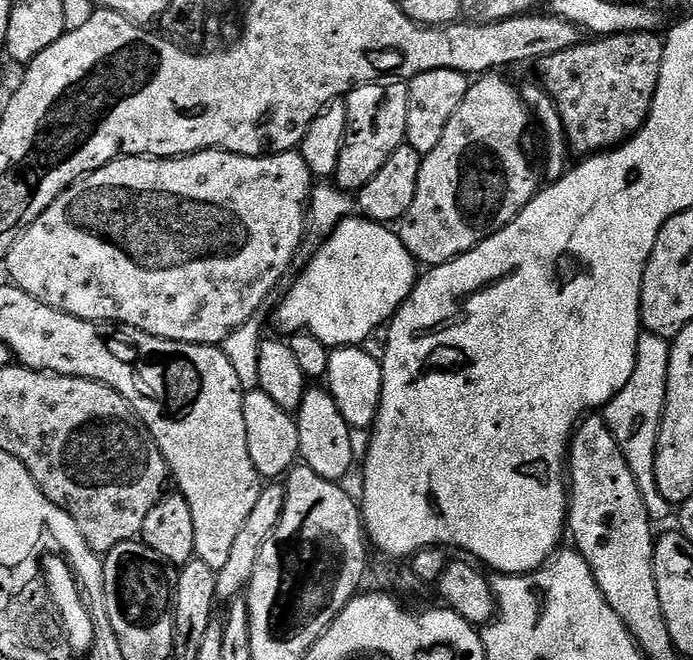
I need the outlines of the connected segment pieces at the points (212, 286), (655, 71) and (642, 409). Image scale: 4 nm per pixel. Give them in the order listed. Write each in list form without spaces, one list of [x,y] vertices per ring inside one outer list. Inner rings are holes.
[[[209,148],[206,152],[194,152],[191,156],[178,156],[175,158],[153,158],[150,156],[122,156],[119,160],[112,160],[106,166],[102,166],[97,172],[90,173],[89,176],[82,176],[79,180],[75,180],[61,196],[48,207],[40,217],[32,223],[31,226],[20,233],[17,240],[12,243],[12,248],[8,252],[6,267],[8,267],[7,279],[16,287],[26,290],[26,294],[30,294],[34,298],[38,298],[38,302],[42,302],[51,308],[62,310],[71,316],[77,316],[83,320],[95,320],[97,322],[112,322],[108,320],[117,320],[120,324],[129,324],[129,329],[137,332],[145,332],[148,336],[154,338],[162,338],[163,340],[173,340],[174,342],[182,342],[183,344],[210,344],[213,346],[223,345],[224,339],[228,337],[234,330],[238,330],[238,326],[242,326],[247,320],[253,319],[257,315],[256,311],[263,306],[268,300],[268,295],[275,290],[280,284],[280,279],[288,272],[288,267],[296,258],[296,251],[300,248],[300,243],[304,240],[304,224],[306,228],[306,217],[310,212],[309,200],[314,187],[314,177],[312,171],[306,166],[306,162],[301,158],[299,151],[290,152],[274,152],[271,156],[239,156],[233,152],[221,152],[219,148]]]
[[[621,32],[614,36],[589,39],[589,44],[574,44],[570,50],[562,50],[562,54],[550,57],[549,68],[542,75],[542,80],[567,121],[564,129],[573,153],[595,154],[611,150],[629,140],[644,125],[662,70],[664,40],[658,37],[656,32]]]
[[[645,331],[638,342],[634,374],[630,374],[630,382],[626,382],[626,386],[622,386],[622,390],[618,390],[614,399],[605,404],[602,409],[610,434],[614,434],[638,482],[638,490],[650,506],[656,506],[656,504],[660,506],[665,503],[656,481],[656,444],[660,440],[660,422],[664,418],[671,353],[669,341],[655,336],[650,331]]]

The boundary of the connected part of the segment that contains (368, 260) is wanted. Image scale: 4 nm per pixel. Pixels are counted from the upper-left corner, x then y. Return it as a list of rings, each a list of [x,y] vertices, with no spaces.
[[[353,214],[323,237],[324,245],[312,256],[304,273],[292,284],[276,312],[277,333],[308,332],[329,350],[363,345],[375,328],[383,329],[406,302],[418,279],[418,265],[399,235],[389,225],[376,224]]]

